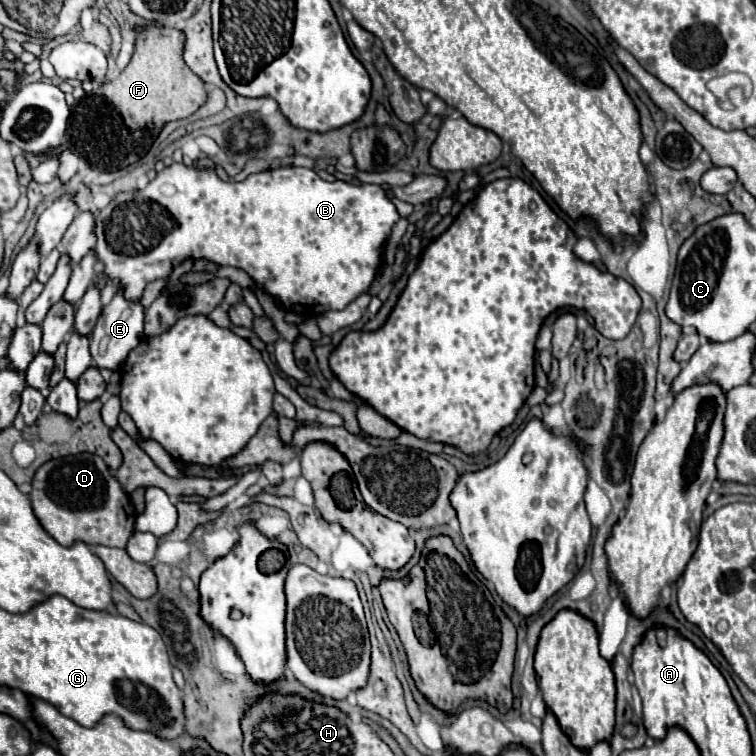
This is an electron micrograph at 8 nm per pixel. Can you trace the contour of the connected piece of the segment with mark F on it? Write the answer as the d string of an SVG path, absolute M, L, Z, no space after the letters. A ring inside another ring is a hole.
M157 25L137 27L135 53L133 53L129 65L117 77L113 77L111 81L107 81L105 85L101 85L97 89L99 95L103 95L105 99L81 99L71 107L71 117L69 117L71 151L79 157L85 157L97 169L117 171L117 169L123 169L123 167L139 161L141 155L145 155L145 151L151 147L153 139L159 135L159 131L165 123L183 119L183 117L189 117L191 113L195 113L207 101L207 93L203 89L203 81L195 73L191 73L189 67L183 63L181 53L183 53L183 33L179 29L157 27Z

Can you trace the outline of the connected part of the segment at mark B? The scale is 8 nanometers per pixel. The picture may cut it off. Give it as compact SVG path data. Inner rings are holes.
M173 163L173 165L165 167L163 171L159 171L155 175L155 179L145 189L141 189L133 195L131 201L125 201L121 205L111 207L111 213L107 213L107 217L103 219L103 225L99 225L101 231L97 231L97 245L95 245L93 251L97 255L97 261L103 265L105 277L107 279L117 279L119 289L123 289L123 297L131 303L139 303L141 297L143 297L143 291L149 283L153 283L157 279L165 279L183 261L187 261L187 259L207 259L207 261L215 263L217 267L231 265L231 267L239 267L239 269L247 271L249 277L257 285L261 285L269 295L273 295L285 309L297 311L297 315L305 315L305 317L319 317L319 315L323 315L323 311L331 311L331 309L339 311L339 309L347 307L361 293L367 293L367 289L369 289L371 281L375 279L375 273L381 265L381 249L385 245L383 241L387 241L387 237L391 235L391 227L397 223L397 219L399 219L399 215L397 215L395 205L385 197L385 191L379 185L361 185L361 187L357 187L357 185L351 185L351 183L345 183L345 181L327 183L313 169L303 169L303 167L271 169L271 171L249 175L245 181L237 183L237 181L221 181L213 169L199 169L199 167L189 167L185 163ZM165 183L175 187L173 195L163 195L161 193L161 187Z

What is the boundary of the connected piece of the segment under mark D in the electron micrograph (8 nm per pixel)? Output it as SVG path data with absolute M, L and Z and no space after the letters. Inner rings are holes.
M93 453L69 455L43 463L33 477L29 499L43 529L63 547L71 547L77 541L87 545L125 547L135 531L137 513L129 495L109 471L107 463Z

